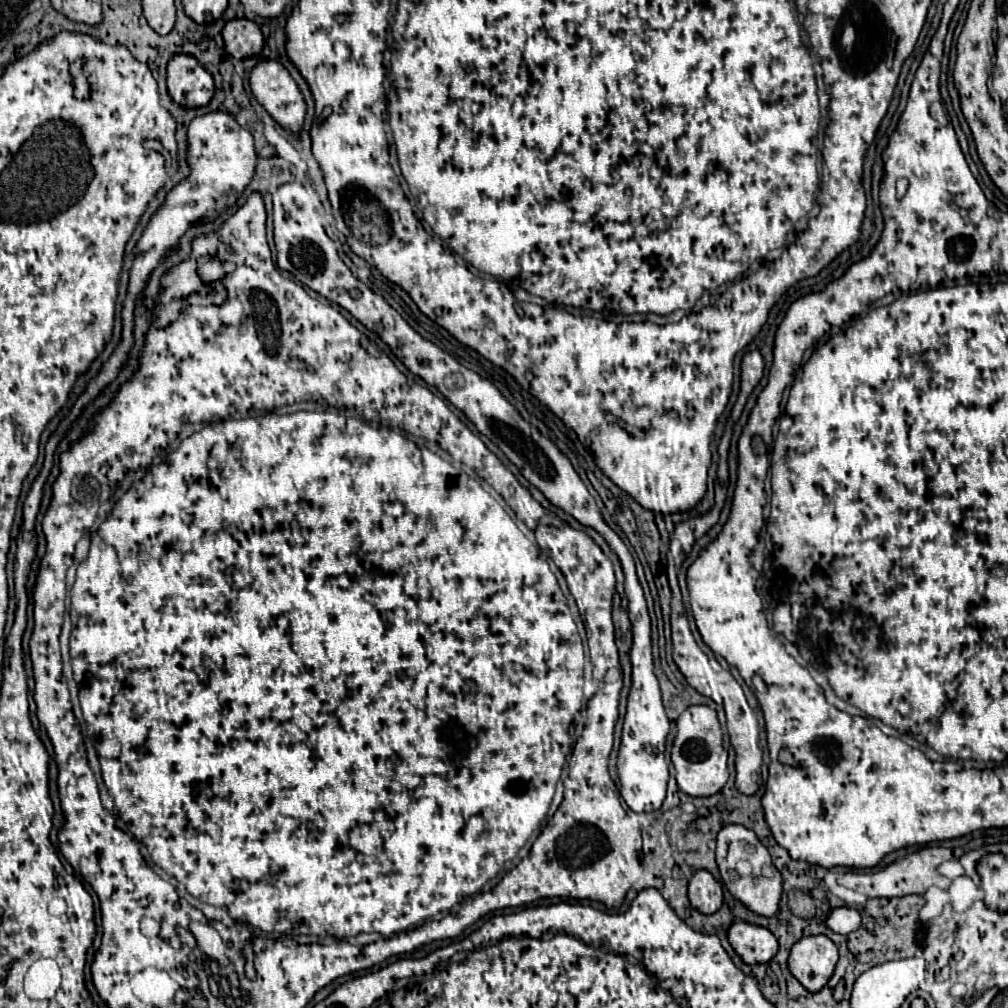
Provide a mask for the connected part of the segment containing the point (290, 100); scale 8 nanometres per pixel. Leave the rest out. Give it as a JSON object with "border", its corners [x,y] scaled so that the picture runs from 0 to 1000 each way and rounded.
{"border":[[[256,62],[248,71],[248,87],[252,97],[278,125],[290,131],[300,127],[304,101],[282,65],[276,62]]]}

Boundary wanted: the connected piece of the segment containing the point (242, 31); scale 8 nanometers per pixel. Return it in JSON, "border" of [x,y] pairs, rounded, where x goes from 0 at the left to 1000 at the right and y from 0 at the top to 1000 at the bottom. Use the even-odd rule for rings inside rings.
{"border":[[[228,20],[222,30],[222,44],[224,44],[224,52],[232,58],[250,58],[254,54],[258,54],[260,44],[262,44],[262,36],[258,32],[258,28],[250,22],[250,20]]]}

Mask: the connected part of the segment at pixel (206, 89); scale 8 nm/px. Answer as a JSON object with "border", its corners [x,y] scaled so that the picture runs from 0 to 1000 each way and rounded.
{"border":[[[177,54],[167,63],[167,91],[187,107],[204,105],[212,95],[210,73],[188,54]]]}

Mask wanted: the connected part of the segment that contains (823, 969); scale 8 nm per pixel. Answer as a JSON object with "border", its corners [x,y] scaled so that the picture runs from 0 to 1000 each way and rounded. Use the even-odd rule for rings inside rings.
{"border":[[[819,929],[794,931],[782,950],[782,960],[790,972],[804,984],[815,982],[831,954],[831,940]]]}

